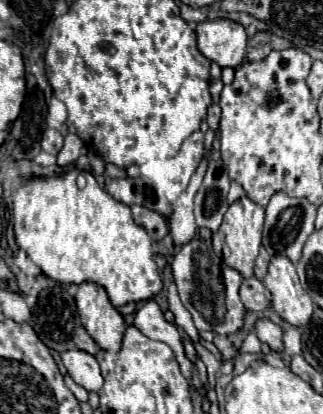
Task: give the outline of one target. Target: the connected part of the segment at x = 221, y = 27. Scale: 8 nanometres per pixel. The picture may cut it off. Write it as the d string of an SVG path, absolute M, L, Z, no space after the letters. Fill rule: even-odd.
M206 20L196 26L198 50L222 68L238 68L246 56L246 30L230 20Z

